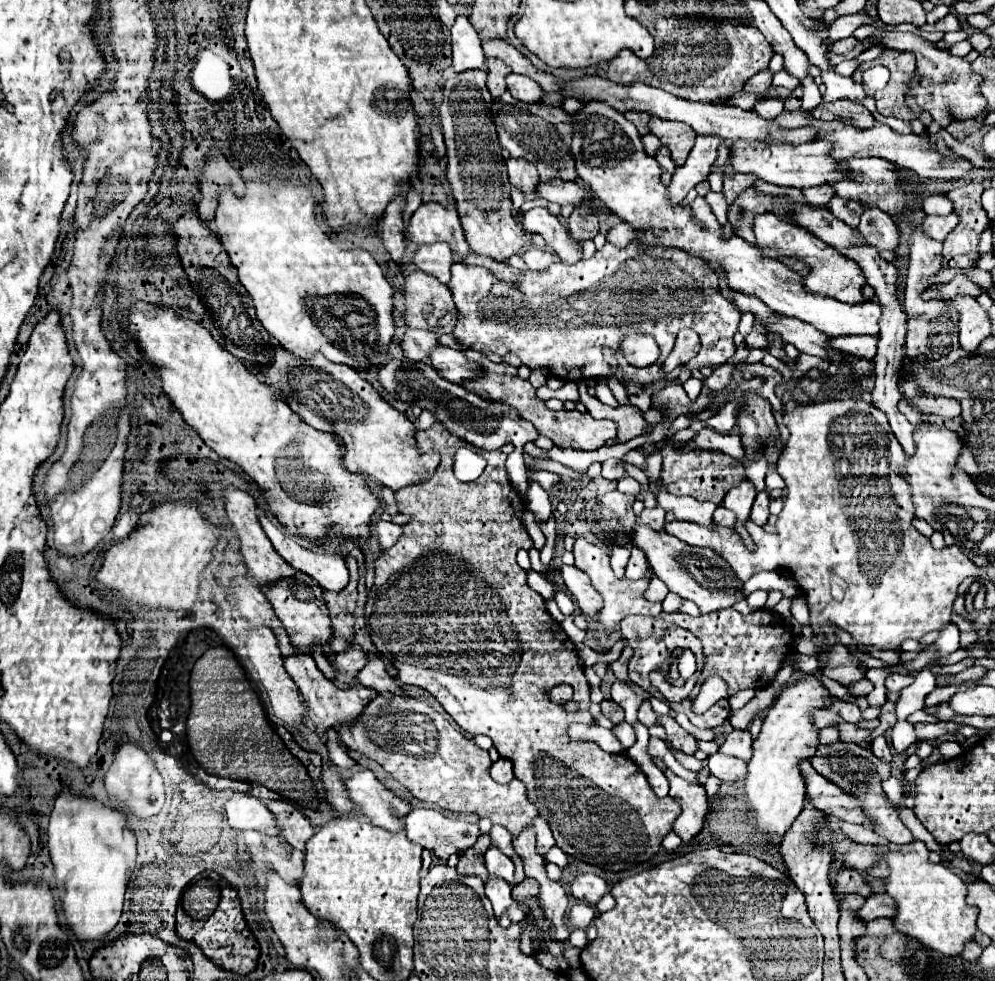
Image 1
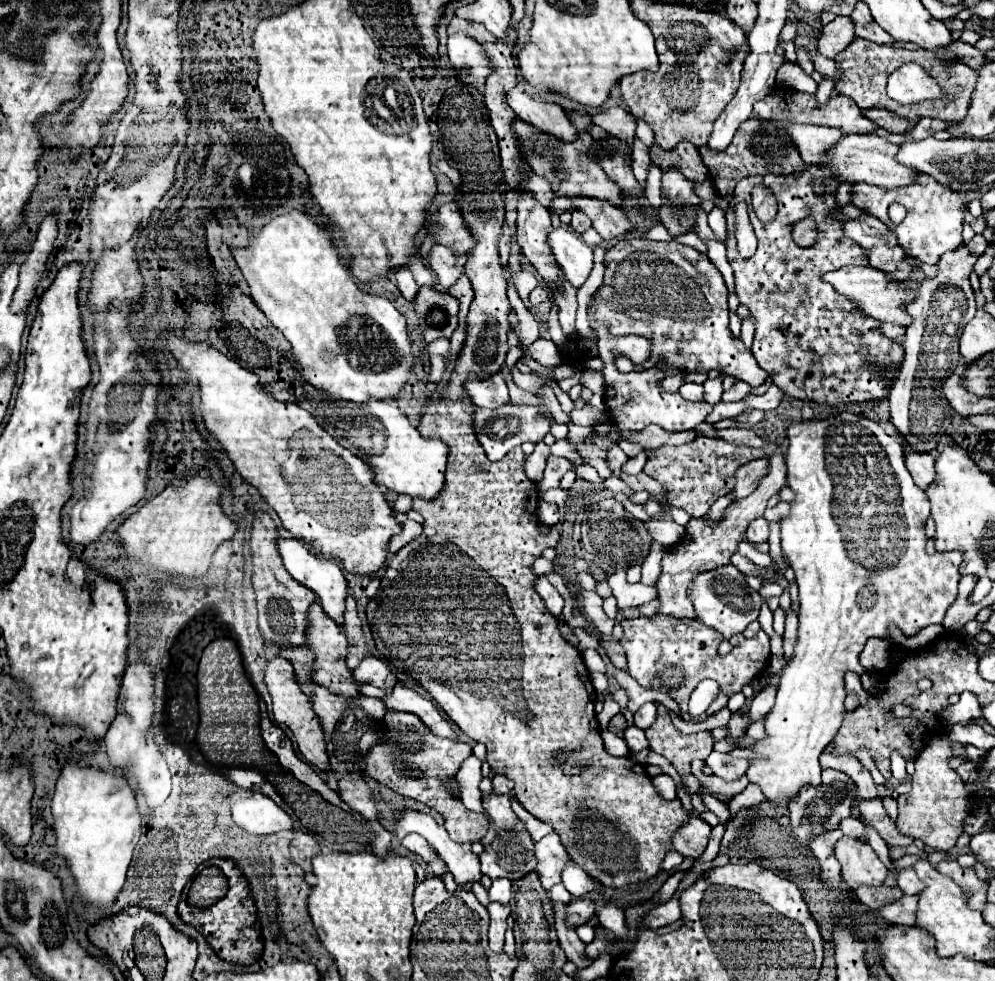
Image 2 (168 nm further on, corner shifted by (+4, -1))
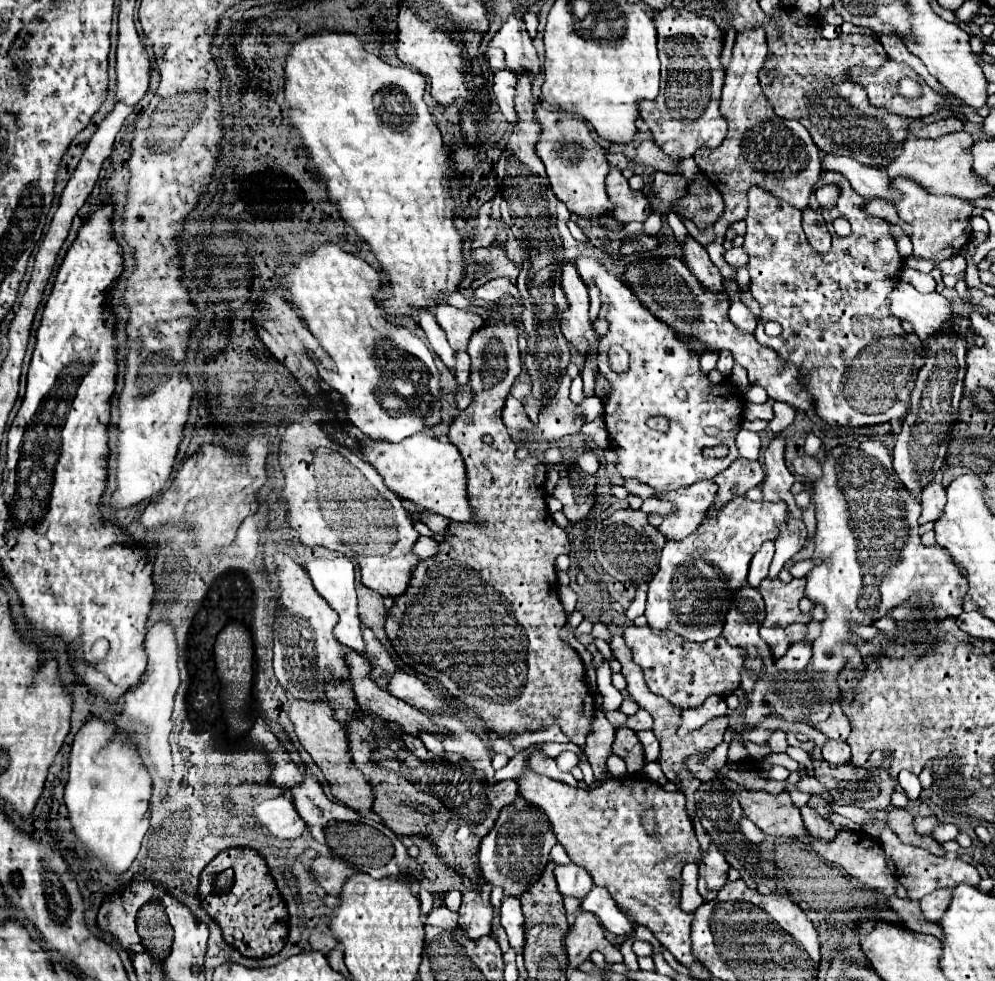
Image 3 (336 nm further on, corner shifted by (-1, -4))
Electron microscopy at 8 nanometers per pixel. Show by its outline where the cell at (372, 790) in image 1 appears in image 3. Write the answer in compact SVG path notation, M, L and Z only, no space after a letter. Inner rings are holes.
M481 879L481 891L475 891L475 887L469 881L463 881L467 891L463 893L463 903L459 909L459 927L465 929L465 937L471 941L477 941L485 935L491 935L491 923L493 923L493 907L489 903L491 885Z

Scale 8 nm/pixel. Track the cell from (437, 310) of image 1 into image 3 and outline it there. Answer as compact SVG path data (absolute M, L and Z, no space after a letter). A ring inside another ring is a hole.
M437 305L437 309L433 313L435 313L435 319L441 325L441 329L447 333L449 345L455 351L467 351L469 337L477 329L481 329L481 325L485 325L485 321L479 315L461 311L451 305Z

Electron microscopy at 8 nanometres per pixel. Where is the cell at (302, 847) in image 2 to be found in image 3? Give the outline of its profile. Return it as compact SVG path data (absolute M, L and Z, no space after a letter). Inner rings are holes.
M317 857L313 861L313 875L317 877L319 885L325 889L327 895L339 897L343 883L347 881L347 877L351 877L355 873L355 869L351 865L347 865L341 859L327 859L327 857Z

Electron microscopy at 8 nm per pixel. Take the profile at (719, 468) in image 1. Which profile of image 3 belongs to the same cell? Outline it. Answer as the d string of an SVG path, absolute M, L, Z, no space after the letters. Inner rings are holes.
M737 459L727 471L719 473L713 481L719 485L717 491L717 499L715 505L709 509L709 513L713 513L717 507L725 505L727 501L731 501L737 495L745 495L749 489L761 485L765 473L763 467L759 465L759 461L749 461L749 459Z

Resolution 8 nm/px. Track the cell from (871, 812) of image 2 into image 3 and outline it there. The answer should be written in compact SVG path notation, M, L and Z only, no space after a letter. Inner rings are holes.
M893 807L891 813L889 813L887 825L897 833L897 837L903 843L915 845L915 847L921 847L921 849L927 849L933 855L945 855L945 849L941 849L941 845L933 837L925 837L925 835L921 835L921 833L917 833L913 829L913 815L907 809Z

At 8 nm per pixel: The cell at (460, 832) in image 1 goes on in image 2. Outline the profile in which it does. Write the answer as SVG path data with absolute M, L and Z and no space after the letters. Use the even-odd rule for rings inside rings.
M408 834L402 838L402 846L408 848L410 852L414 852L416 856L420 856L424 862L432 862L438 858L436 850L420 836L420 834Z

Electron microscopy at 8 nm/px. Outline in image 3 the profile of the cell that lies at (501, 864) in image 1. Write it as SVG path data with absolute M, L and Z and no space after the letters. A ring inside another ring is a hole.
M507 897L501 905L501 925L507 931L509 945L515 953L523 953L525 945L525 917L517 897Z

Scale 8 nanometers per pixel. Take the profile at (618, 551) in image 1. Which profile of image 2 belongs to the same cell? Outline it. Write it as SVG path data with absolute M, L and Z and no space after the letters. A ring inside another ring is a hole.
M618 569L618 572L608 576L608 584L614 592L614 598L618 600L618 608L628 606L642 606L654 598L658 598L658 590L654 586L644 584L630 584L626 580L626 569Z

